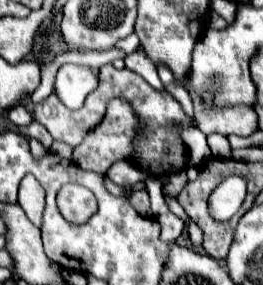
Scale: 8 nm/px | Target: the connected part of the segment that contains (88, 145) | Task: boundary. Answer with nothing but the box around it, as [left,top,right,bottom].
[73,99,141,173]

